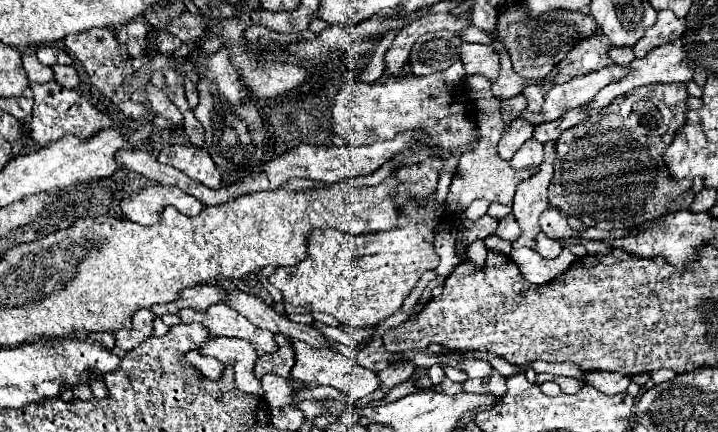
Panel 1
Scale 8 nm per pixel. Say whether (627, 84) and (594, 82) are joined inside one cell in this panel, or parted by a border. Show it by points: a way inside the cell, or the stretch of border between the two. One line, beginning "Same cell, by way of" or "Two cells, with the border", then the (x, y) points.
Two cells, with the border (584, 109), (603, 88), (622, 80), (622, 77), (627, 75), (628, 71), (623, 67)

